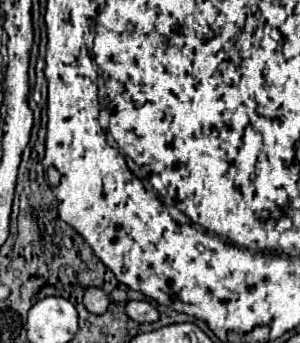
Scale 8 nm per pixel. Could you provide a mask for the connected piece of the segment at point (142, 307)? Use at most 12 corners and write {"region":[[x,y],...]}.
{"region":[[129,301],[125,313],[137,323],[159,319],[149,301]]}

